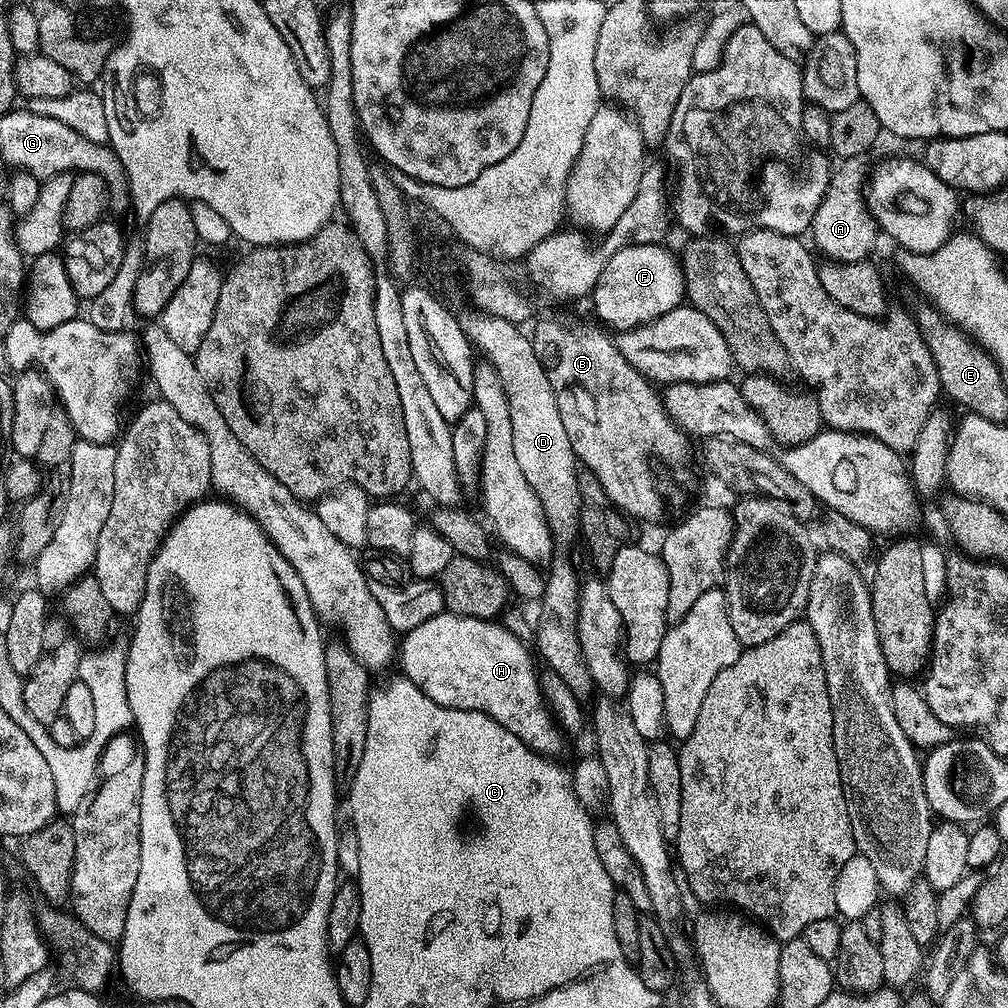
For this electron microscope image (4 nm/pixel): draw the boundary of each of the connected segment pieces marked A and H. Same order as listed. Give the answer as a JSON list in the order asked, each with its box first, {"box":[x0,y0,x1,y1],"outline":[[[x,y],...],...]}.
[{"box":[810,156,878,264],"outline":[[[850,156],[839,161],[840,165],[833,167],[831,169],[829,178],[828,178],[828,189],[826,190],[826,194],[822,198],[822,202],[818,206],[818,210],[814,214],[814,218],[812,219],[812,226],[810,229],[810,237],[812,236],[812,240],[817,244],[818,247],[821,248],[822,251],[825,252],[827,259],[832,262],[839,262],[841,264],[853,264],[854,262],[858,262],[859,260],[868,260],[871,257],[872,247],[876,244],[876,236],[878,237],[878,229],[876,226],[876,221],[872,218],[872,213],[869,212],[866,205],[866,177],[869,175],[870,168],[869,165],[864,165],[866,162],[864,156]]]},{"box":[398,610,565,758],"outline":[[[445,610],[430,618],[430,622],[422,622],[422,626],[403,633],[398,644],[398,664],[400,660],[404,667],[401,668],[403,675],[434,702],[444,708],[486,714],[526,741],[541,756],[552,758],[557,755],[555,752],[563,750],[565,737],[545,704],[540,692],[538,668],[532,665],[532,656],[528,652],[531,651],[525,644],[508,632],[500,622],[456,616]]]}]

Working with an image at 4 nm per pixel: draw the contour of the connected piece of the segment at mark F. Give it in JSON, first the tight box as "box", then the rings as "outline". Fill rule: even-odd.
{"box":[590,243,685,334],"outline":[[[663,243],[631,244],[609,258],[590,293],[590,300],[596,303],[595,319],[601,325],[617,328],[617,333],[623,334],[681,307],[685,299],[684,275],[679,259],[664,247]]]}

